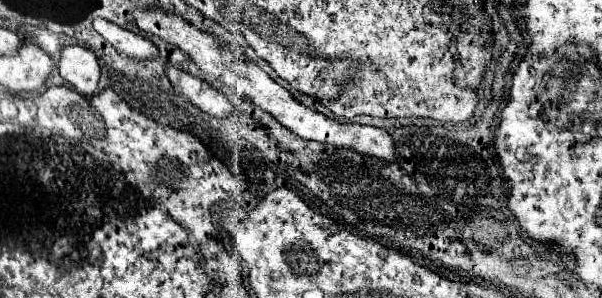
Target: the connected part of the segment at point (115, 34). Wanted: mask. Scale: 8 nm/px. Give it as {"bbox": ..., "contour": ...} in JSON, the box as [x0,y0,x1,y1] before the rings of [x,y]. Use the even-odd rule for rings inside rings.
{"bbox":[94,19,158,59],"contour":[[[94,19],[94,29],[114,45],[114,49],[126,57],[132,57],[132,59],[152,59],[158,55],[158,49],[156,45],[146,39],[146,37],[140,37],[124,27],[118,27],[116,23],[108,21],[108,19]]]}

